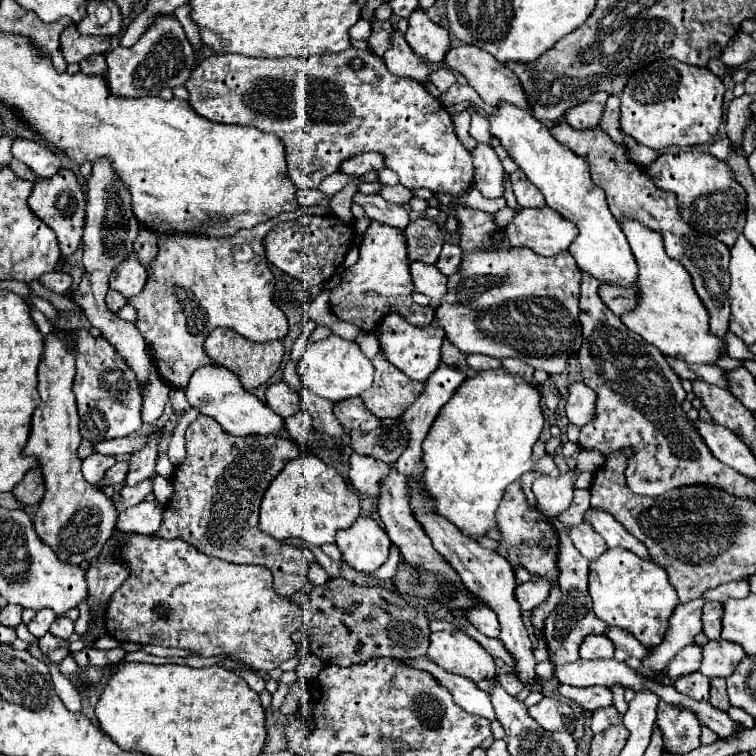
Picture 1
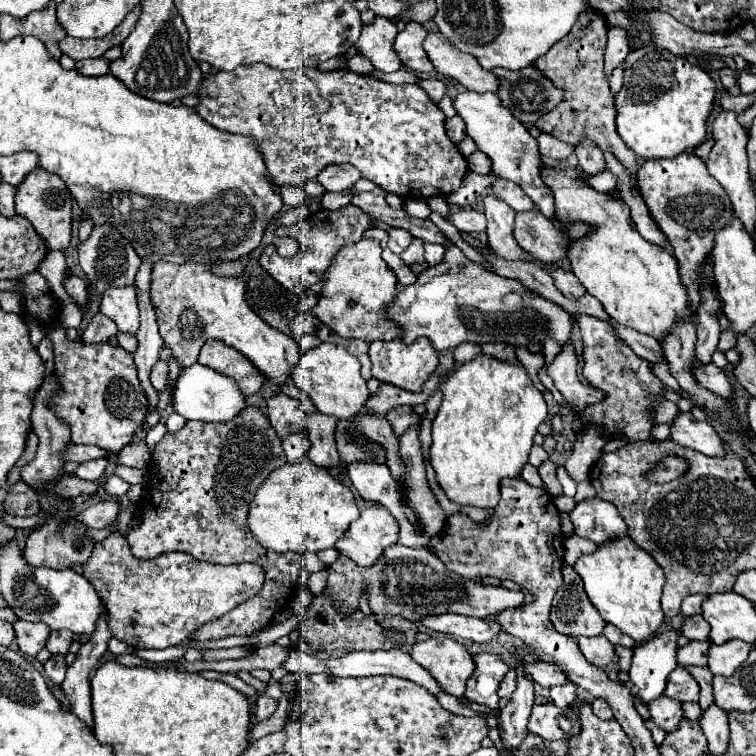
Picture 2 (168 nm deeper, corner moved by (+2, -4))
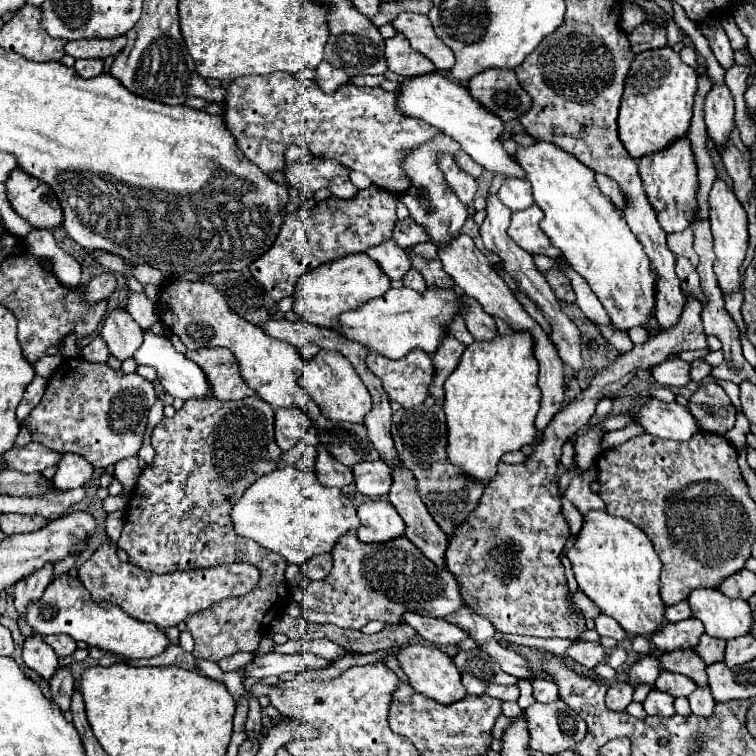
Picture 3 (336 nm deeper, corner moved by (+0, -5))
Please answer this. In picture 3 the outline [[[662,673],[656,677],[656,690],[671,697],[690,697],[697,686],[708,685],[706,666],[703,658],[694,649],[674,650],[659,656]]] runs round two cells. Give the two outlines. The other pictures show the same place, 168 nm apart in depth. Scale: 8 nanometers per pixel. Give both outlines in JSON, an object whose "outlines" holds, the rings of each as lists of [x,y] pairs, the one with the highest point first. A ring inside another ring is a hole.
{"outlines":[[[[694,649],[674,650],[659,656],[659,667],[662,670],[683,674],[697,686],[708,685],[706,666],[703,658]]],[[[662,670],[659,677],[656,677],[654,687],[656,690],[666,692],[671,697],[690,697],[690,694],[697,685],[683,674],[677,674]]]]}

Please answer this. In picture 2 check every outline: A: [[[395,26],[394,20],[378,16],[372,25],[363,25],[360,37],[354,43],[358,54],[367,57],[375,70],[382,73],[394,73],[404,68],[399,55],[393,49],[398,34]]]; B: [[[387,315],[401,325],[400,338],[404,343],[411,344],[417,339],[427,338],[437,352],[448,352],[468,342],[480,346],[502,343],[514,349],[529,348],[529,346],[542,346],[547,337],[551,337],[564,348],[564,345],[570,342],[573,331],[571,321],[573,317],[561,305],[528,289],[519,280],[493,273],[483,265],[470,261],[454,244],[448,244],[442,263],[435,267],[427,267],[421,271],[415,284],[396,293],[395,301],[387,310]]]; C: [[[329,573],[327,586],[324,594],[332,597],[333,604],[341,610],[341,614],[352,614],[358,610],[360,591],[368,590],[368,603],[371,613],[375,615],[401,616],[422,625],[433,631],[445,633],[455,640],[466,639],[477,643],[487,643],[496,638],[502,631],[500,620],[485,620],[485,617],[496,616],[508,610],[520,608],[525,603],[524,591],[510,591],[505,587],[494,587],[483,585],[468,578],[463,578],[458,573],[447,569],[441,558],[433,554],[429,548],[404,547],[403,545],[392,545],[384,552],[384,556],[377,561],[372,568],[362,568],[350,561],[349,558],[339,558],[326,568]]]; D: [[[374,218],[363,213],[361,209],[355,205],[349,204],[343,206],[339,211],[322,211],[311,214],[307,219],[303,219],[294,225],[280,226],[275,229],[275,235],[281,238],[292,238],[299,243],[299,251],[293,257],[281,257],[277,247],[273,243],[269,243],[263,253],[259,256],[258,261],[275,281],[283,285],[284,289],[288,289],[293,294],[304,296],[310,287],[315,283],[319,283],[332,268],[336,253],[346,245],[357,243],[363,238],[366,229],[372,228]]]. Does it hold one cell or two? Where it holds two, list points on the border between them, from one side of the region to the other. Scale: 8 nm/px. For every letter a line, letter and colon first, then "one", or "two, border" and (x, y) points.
A: one
B: one
C: two, border (484, 618), (444, 612), (442, 614), (428, 614), (423, 616), (420, 621)
D: one

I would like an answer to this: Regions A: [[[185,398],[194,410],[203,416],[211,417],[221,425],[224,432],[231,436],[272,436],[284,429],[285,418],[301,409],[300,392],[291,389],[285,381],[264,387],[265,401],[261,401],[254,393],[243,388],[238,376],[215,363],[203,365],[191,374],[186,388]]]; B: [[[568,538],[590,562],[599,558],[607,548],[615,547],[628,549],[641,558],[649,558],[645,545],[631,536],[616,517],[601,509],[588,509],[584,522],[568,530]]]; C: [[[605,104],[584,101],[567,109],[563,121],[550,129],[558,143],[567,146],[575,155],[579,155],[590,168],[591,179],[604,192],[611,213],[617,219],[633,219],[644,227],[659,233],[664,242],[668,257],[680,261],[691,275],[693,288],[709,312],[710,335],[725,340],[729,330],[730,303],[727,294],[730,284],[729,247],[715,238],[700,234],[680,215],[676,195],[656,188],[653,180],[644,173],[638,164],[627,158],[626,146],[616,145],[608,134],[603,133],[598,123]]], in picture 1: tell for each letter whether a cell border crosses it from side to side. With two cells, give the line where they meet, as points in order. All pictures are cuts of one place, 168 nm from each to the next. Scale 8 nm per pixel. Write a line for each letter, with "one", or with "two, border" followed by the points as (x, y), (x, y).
A: two, border (265, 401), (273, 411), (284, 419)
B: two, border (584, 522), (586, 521), (590, 525), (608, 547)
C: two, border (563, 121), (577, 129), (597, 127)

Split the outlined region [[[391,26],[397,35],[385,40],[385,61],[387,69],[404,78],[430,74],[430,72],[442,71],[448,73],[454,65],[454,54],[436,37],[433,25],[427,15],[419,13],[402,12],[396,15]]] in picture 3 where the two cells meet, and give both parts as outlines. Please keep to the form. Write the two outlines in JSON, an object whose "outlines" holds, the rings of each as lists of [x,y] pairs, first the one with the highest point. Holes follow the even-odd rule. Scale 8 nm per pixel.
{"outlines":[[[[402,12],[396,15],[391,26],[411,45],[411,49],[423,54],[435,65],[436,71],[448,73],[454,65],[454,54],[436,37],[433,25],[427,15]]],[[[401,34],[385,40],[384,53],[387,69],[404,78],[436,71],[435,65],[423,54],[412,50],[407,38]]]]}

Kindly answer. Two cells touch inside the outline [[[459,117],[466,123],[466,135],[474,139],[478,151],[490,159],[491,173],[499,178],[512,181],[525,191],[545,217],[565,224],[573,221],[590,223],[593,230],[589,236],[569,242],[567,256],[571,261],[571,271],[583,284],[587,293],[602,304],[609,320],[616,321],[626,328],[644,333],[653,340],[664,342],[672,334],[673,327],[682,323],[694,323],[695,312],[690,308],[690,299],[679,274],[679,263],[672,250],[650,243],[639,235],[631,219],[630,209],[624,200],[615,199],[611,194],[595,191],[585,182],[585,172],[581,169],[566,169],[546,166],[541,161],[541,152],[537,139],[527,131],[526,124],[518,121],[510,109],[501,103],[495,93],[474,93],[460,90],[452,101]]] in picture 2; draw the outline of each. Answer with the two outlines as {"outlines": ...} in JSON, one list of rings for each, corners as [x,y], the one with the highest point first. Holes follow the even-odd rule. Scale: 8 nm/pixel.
{"outlines":[[[[460,90],[452,101],[459,117],[466,123],[466,135],[474,139],[478,151],[490,159],[491,173],[499,178],[512,181],[525,191],[545,217],[556,221],[556,207],[553,191],[542,179],[542,170],[546,167],[541,161],[541,152],[537,139],[527,131],[526,124],[518,121],[510,109],[501,103],[495,93],[474,93]]],[[[546,166],[542,170],[543,182],[553,191],[557,223],[581,221],[593,226],[589,236],[569,242],[566,257],[571,261],[571,271],[579,278],[586,292],[601,302],[602,309],[607,313],[609,320],[653,337],[653,340],[664,342],[672,334],[673,327],[676,325],[694,323],[695,312],[690,308],[689,295],[681,281],[678,259],[669,247],[660,247],[639,235],[631,219],[630,209],[624,200],[615,199],[608,193],[595,191],[585,182],[585,178],[585,172],[581,169]]]]}

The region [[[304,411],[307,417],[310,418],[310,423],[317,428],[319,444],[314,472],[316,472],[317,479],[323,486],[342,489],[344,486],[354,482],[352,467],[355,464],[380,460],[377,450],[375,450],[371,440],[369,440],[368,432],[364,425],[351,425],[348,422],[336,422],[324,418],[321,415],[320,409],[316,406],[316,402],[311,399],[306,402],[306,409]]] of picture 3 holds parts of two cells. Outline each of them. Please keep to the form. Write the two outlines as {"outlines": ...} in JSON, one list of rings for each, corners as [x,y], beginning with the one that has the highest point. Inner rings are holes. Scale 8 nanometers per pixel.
{"outlines":[[[[311,399],[306,402],[304,411],[310,418],[310,423],[317,428],[318,448],[327,450],[336,461],[353,467],[359,462],[380,460],[364,425],[351,425],[348,422],[336,422],[324,418],[316,402]]],[[[317,448],[318,456],[316,458],[315,470],[320,484],[325,487],[335,487],[342,489],[348,484],[354,482],[352,467],[345,466],[336,461],[327,453],[327,450]]]]}

